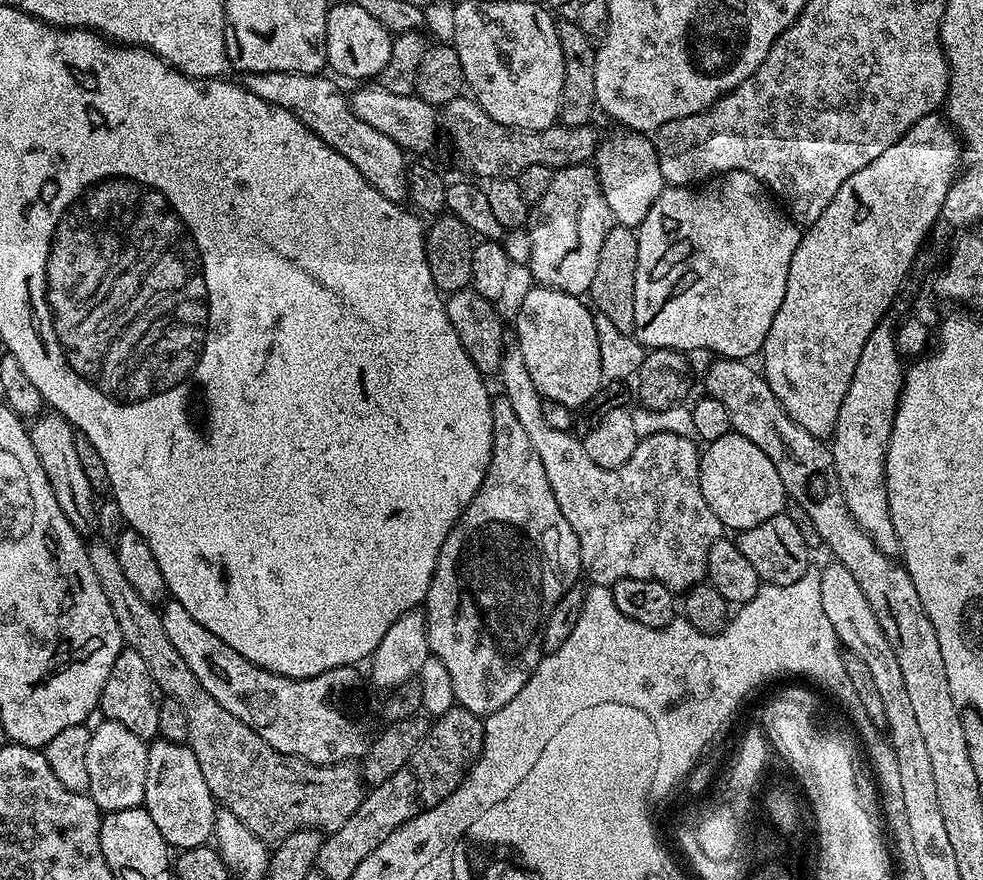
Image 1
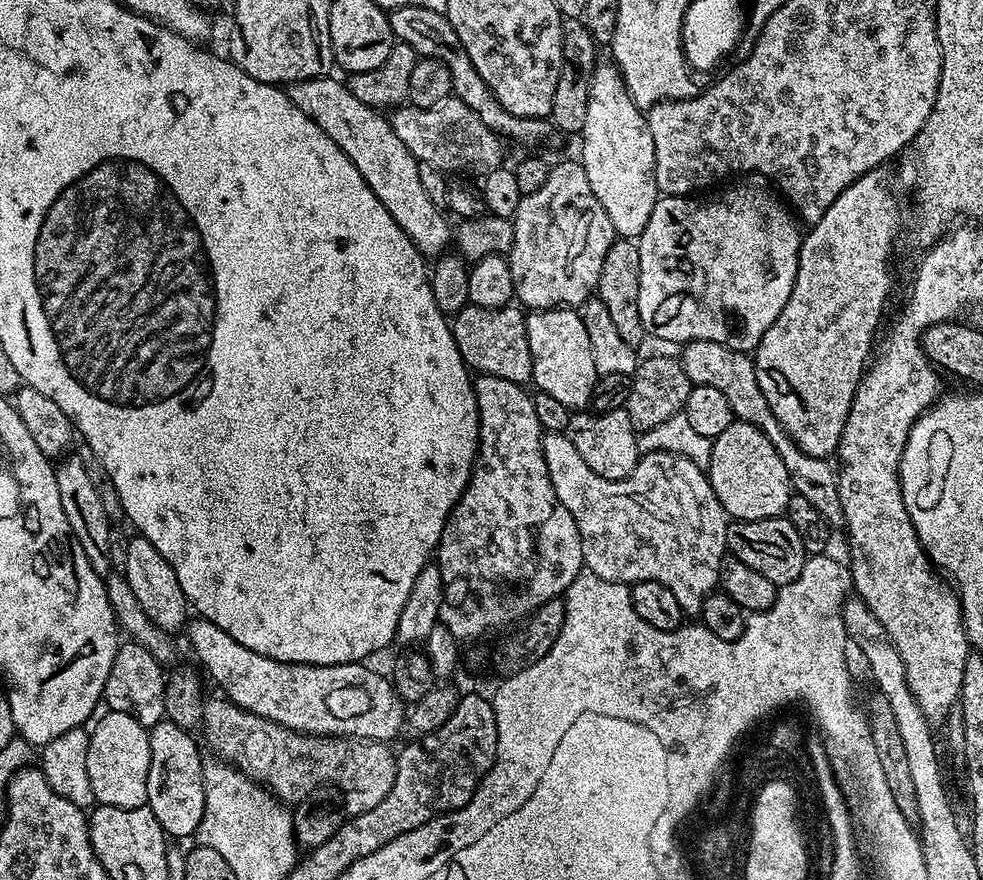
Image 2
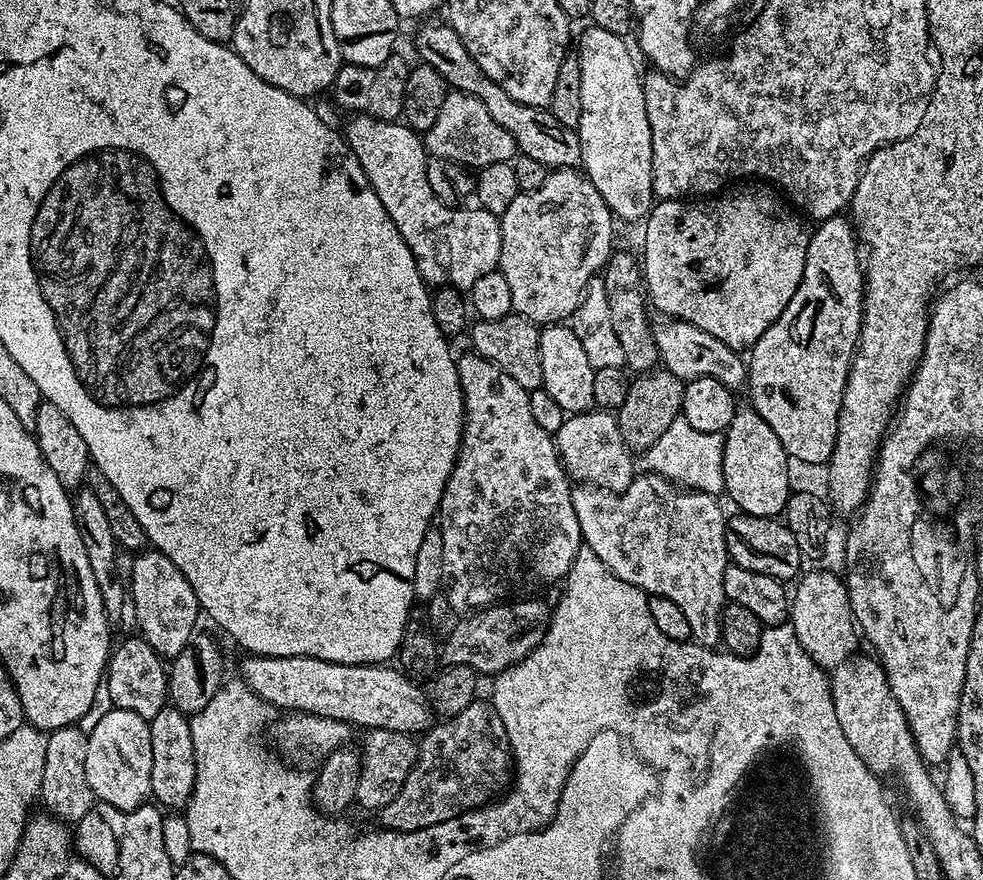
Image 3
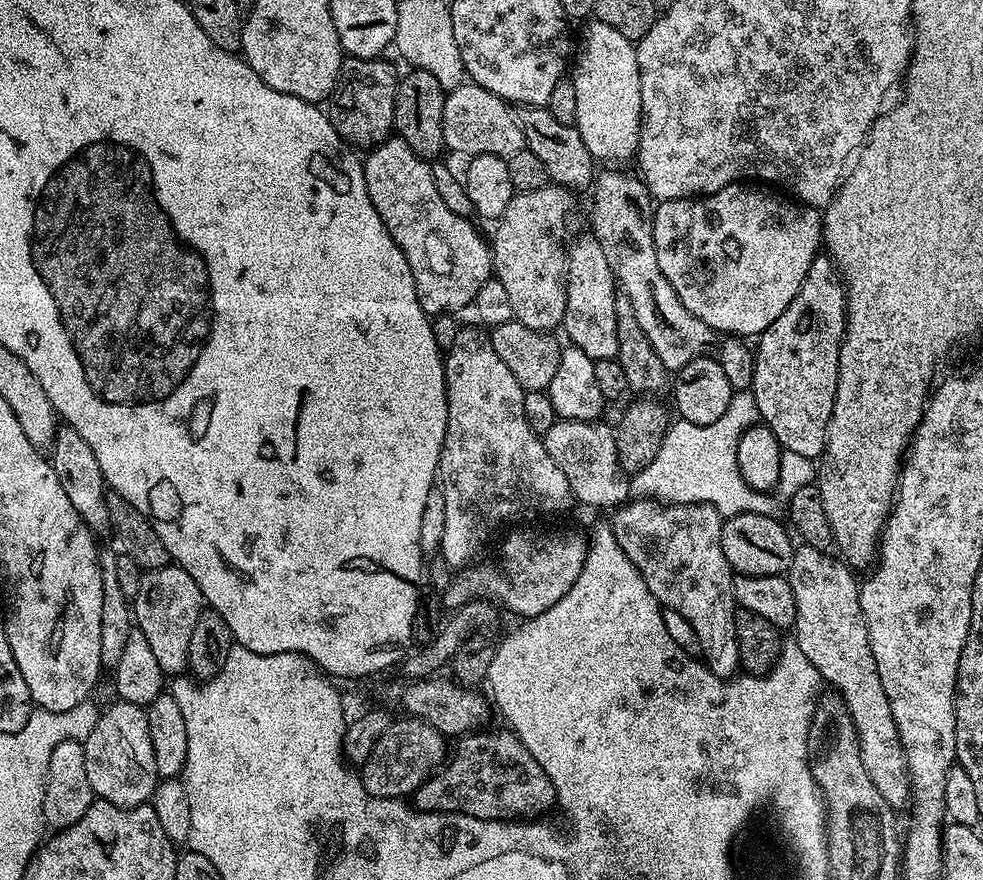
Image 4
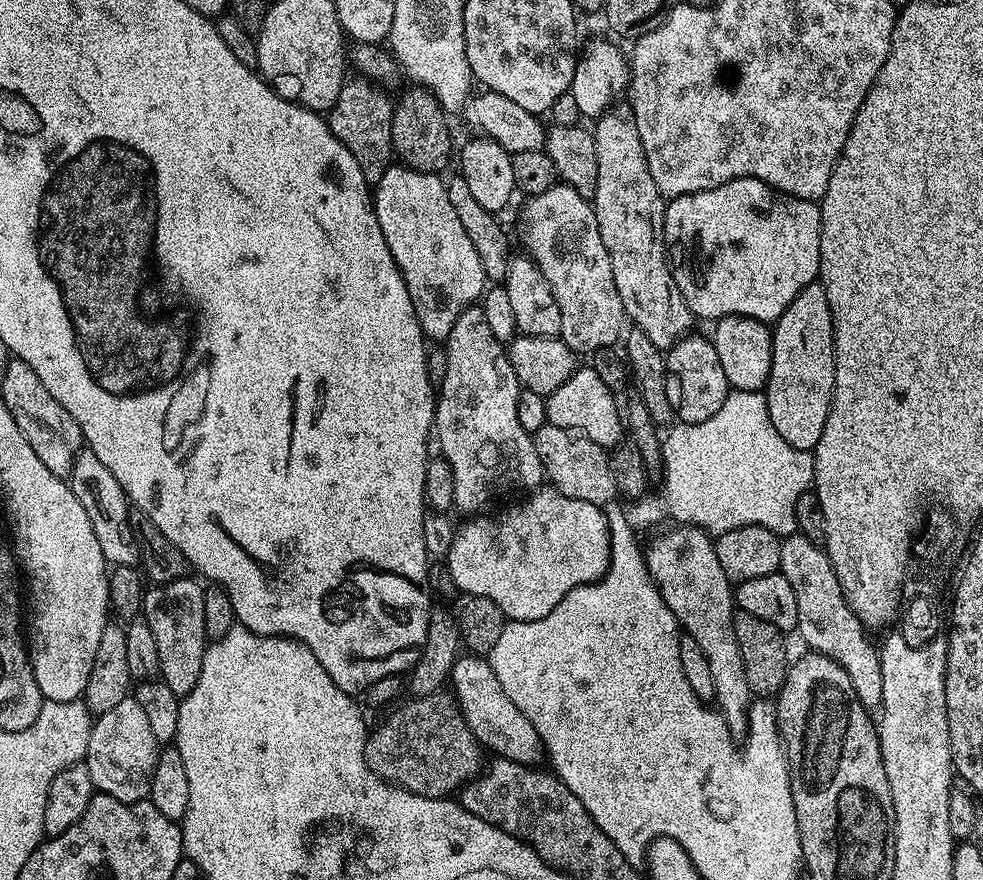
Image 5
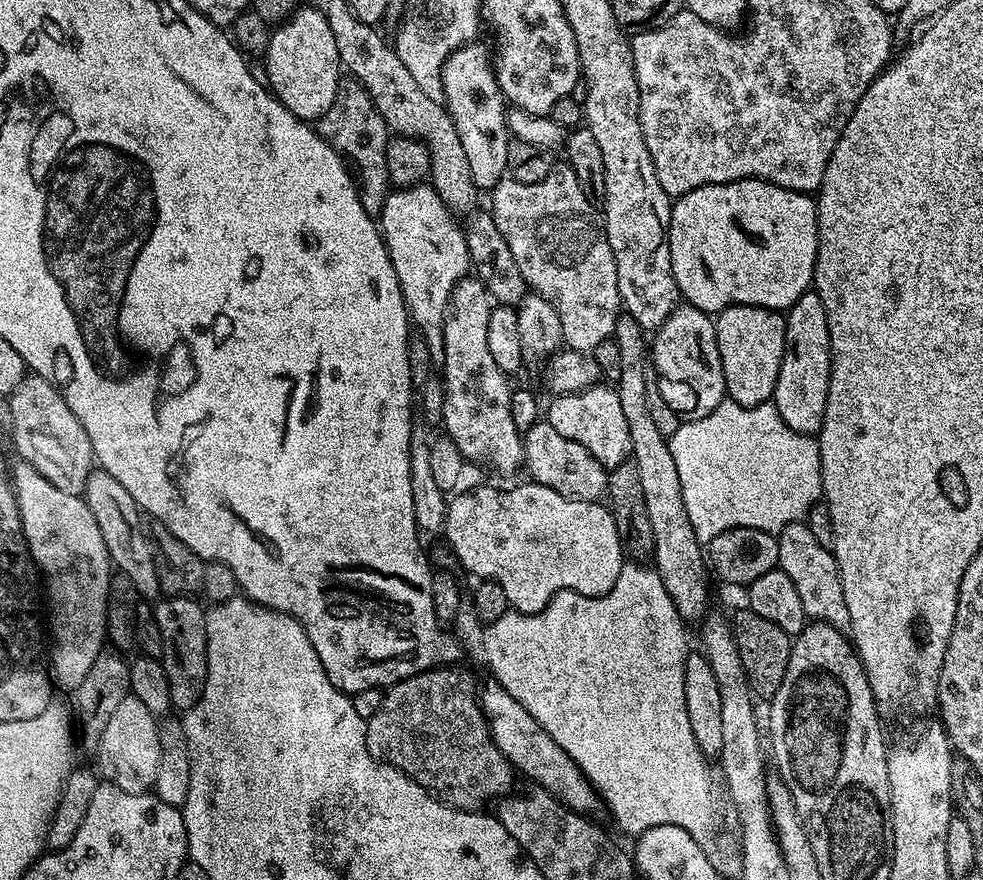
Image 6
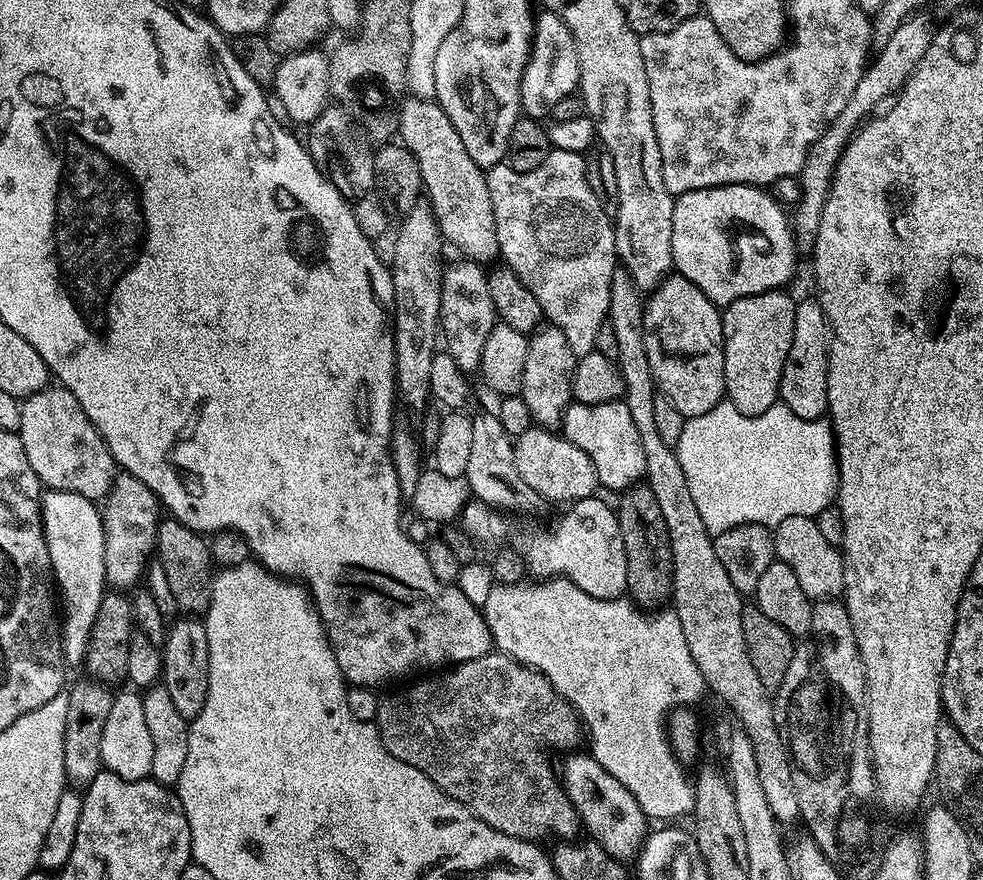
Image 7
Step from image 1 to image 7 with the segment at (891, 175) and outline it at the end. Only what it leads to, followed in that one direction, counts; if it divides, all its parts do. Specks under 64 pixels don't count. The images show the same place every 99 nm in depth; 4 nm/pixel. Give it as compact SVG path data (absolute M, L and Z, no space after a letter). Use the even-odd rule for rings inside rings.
M819 299L800 300L794 314L793 342L790 343L789 356L781 372L779 403L785 404L798 418L807 420L821 419L828 411L828 342L830 333L828 319L822 310Z

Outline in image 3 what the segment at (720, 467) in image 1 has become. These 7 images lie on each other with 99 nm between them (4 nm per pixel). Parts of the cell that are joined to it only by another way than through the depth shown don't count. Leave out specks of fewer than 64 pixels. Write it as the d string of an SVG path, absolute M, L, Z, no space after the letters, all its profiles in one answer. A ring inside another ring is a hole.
M739 409L723 433L723 476L725 493L741 507L745 515L777 517L783 513L790 493L788 464L790 457L778 434L755 409Z

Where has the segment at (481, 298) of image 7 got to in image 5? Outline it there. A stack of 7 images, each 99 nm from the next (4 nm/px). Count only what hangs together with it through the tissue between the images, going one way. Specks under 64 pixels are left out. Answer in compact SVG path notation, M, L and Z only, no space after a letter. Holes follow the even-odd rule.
M473 306L466 309L458 318L458 322L454 322L454 330L450 330L446 341L448 353L446 354L447 369L445 380L438 387L438 395L436 398L436 422L434 425L434 436L438 441L440 439L439 455L450 466L450 470L454 474L454 498L456 499L455 507L461 508L462 511L468 512L464 514L476 514L491 502L495 496L504 496L507 492L520 492L516 494L524 494L529 490L536 490L545 483L544 463L536 449L536 441L533 433L522 430L522 425L518 422L518 394L520 393L520 383L514 374L514 366L510 366L510 358L506 355L505 345L498 338L494 338L493 332L490 331L490 325L486 323L486 314L483 307Z

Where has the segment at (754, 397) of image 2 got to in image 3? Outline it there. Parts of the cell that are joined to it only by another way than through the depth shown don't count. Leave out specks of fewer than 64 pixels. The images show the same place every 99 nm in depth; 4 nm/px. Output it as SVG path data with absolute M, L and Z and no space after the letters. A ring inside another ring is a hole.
M665 319L664 324L656 324L652 329L652 337L660 351L660 364L682 381L694 378L714 378L722 382L722 386L733 390L743 389L748 379L748 366L745 357L726 342L714 338L714 334L706 334L698 326L685 320Z

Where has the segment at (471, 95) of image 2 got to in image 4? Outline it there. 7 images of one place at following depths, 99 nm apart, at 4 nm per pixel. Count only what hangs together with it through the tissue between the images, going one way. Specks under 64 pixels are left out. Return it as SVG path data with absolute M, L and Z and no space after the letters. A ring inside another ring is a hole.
M546 106L521 107L518 119L522 126L525 149L532 152L534 158L538 158L538 162L542 162L542 166L546 166L546 174L555 187L569 190L593 187L598 164L593 159L590 150L586 148L582 134L575 126L558 122L558 118L554 118L554 114L550 114L550 110Z

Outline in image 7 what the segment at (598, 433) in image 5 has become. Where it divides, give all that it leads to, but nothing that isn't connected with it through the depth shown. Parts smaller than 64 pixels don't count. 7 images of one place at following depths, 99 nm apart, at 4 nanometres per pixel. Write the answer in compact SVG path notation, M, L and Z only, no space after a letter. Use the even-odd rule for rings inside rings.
M623 399L601 404L569 404L564 411L562 434L594 462L596 483L601 489L609 488L613 494L619 494L644 480L646 453L634 427L634 418L630 418L630 406L626 406Z

